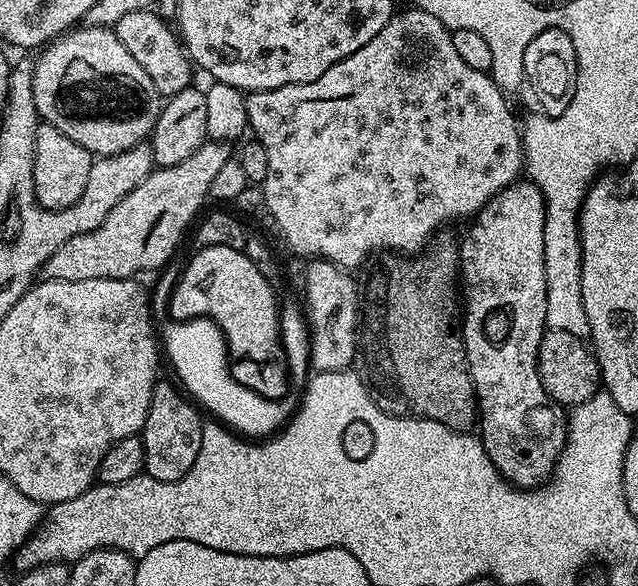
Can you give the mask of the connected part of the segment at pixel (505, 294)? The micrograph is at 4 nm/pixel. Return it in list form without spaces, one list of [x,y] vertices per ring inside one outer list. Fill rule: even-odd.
[[[518,180],[503,188],[489,203],[472,219],[469,231],[459,242],[459,286],[463,291],[463,333],[465,335],[465,355],[473,381],[473,392],[479,403],[479,437],[491,464],[507,481],[514,486],[532,488],[549,481],[555,464],[565,447],[567,414],[556,402],[549,399],[549,393],[543,388],[537,371],[539,344],[546,332],[545,313],[547,312],[547,276],[543,268],[543,222],[545,220],[545,200],[543,192],[536,184],[528,180]]]

